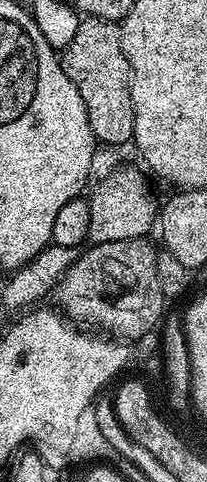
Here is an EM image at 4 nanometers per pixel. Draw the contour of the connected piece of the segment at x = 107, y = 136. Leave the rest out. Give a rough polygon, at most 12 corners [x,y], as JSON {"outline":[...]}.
{"outline":[[82,18],[61,67],[93,138],[128,144],[129,62],[112,19]]}

